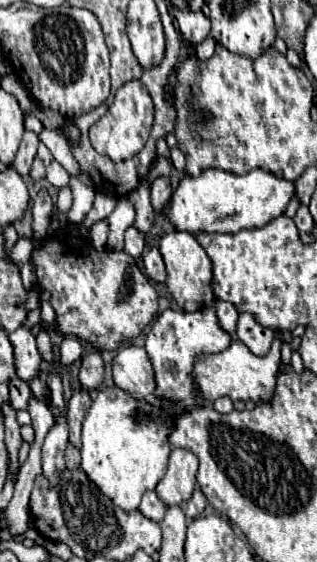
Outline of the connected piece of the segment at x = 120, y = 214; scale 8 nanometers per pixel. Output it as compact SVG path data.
M128 198L118 200L118 206L108 216L108 220L110 220L108 248L114 251L122 251L124 249L124 230L134 222L134 218L136 218L136 212L134 212L132 202Z

